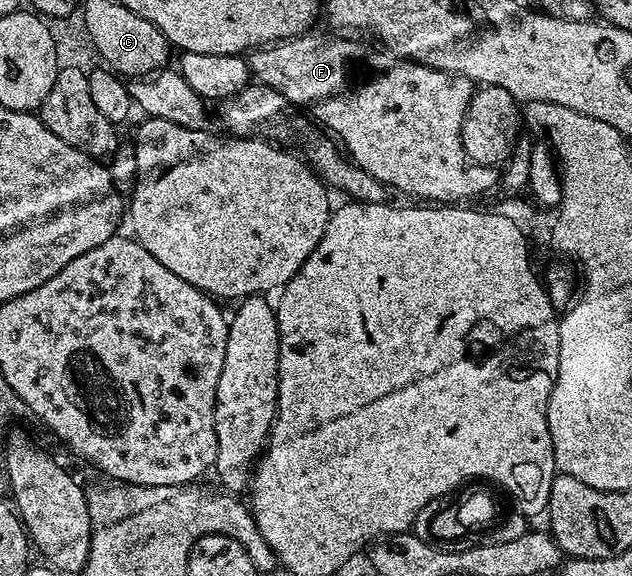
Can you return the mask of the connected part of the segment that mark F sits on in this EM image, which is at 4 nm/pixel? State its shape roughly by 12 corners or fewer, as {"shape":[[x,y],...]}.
{"shape":[[358,37],[250,51],[352,162],[423,204],[498,187],[465,76]]}

